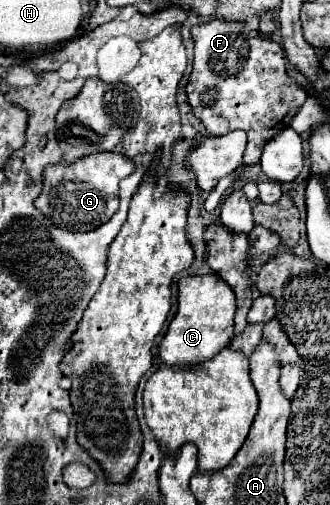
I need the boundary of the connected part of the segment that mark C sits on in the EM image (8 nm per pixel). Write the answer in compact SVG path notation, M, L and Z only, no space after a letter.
M203 273L203 275L181 277L177 313L159 349L161 361L169 367L189 367L215 357L223 347L229 345L233 337L235 309L237 309L235 293L219 275Z

